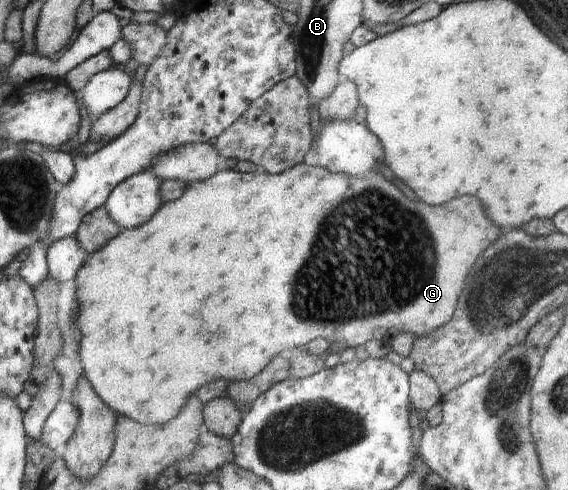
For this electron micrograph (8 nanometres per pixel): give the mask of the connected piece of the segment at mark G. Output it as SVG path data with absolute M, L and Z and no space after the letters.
M303 162L281 174L271 174L263 170L257 173L242 173L225 165L209 180L188 183L183 196L162 203L153 218L143 226L122 229L101 250L92 252L77 271L77 325L81 334L78 352L83 375L89 381L90 390L96 393L100 402L117 414L145 425L162 425L173 420L173 417L181 412L185 400L195 396L197 389L203 384L215 379L226 379L227 382L249 380L259 374L285 348L306 346L313 339L321 338L331 343L345 342L349 347L357 347L370 340L387 343L399 332L409 332L415 337L431 334L433 330L451 320L469 270L500 235L499 226L487 218L483 204L477 204L477 200L473 198L475 196L459 196L447 204L427 206L419 200L409 200L380 172L369 178L355 178Z

